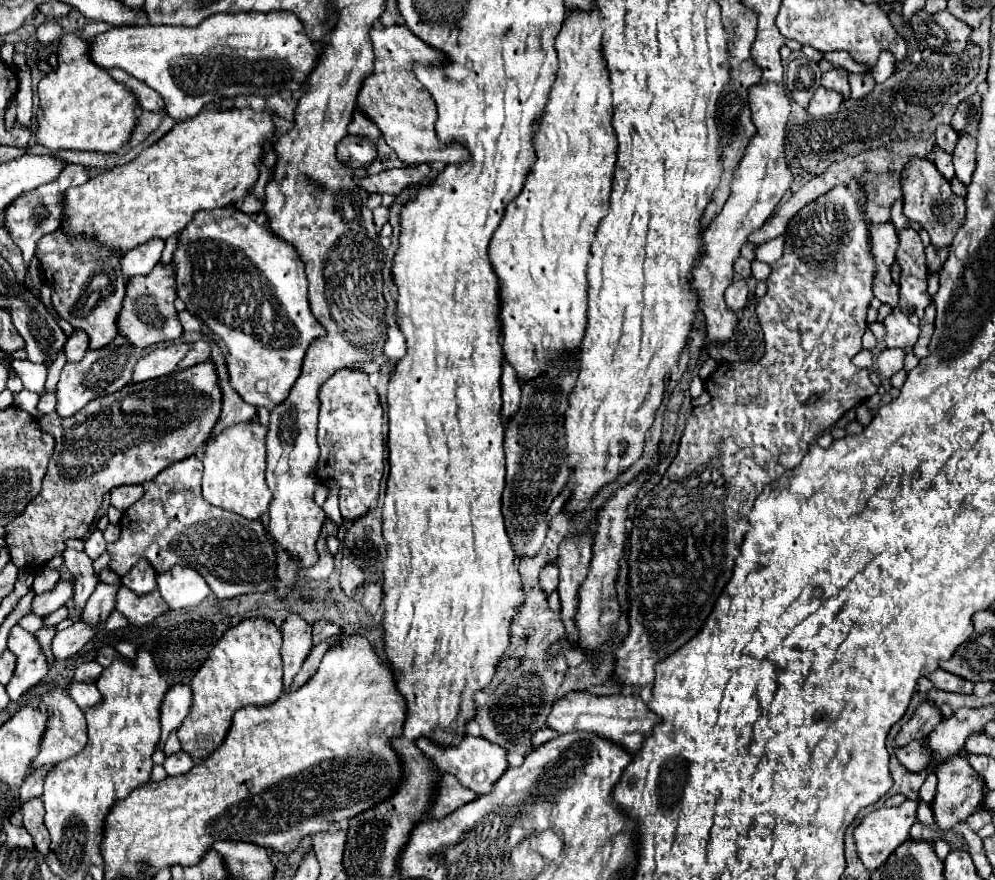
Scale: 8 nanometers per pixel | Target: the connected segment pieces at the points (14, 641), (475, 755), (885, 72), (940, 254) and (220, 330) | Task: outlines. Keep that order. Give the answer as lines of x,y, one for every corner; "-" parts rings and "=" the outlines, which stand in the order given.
13,626
11,634
9,634
7,648
17,656
17,668
15,668
15,674
5,688
7,688
9,698
13,702
17,702
19,696
27,688
35,686
39,680
45,678
49,668
47,668
45,654
41,652
35,636
23,628
=
465,734
461,738
461,742
457,746
441,746
431,742
429,738
417,738
417,748
427,754
427,758
441,770
441,772
449,772
453,776
457,776
457,780
467,786
469,790
477,792
477,794
485,794
487,790
491,790
493,782
507,770
507,752
485,740
485,738
475,738
471,734
=
881,52
875,68
871,70
871,76
875,78
875,82
881,84
881,82
885,82
893,74
893,70
895,70
895,58
893,58
893,54
891,52
=
933,244
927,246
927,268
929,272
935,272
943,266
943,262
947,260
947,248
935,248
=
219,208
195,214
189,226
177,234
177,250
171,262
175,266
177,296
185,302
187,312
215,334
215,342
225,356
231,388
245,402
273,410
287,398
293,382
299,378
309,344
325,334
323,326
319,326
311,314
307,278
295,248
279,240
269,228
257,224
249,214
233,208

